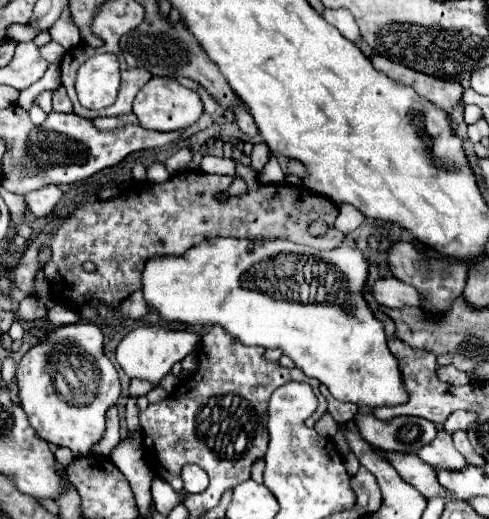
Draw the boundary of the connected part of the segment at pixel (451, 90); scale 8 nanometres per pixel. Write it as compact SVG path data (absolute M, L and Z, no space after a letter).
M373 54L369 60L387 78L391 78L399 84L411 86L419 96L427 98L429 102L433 102L443 112L451 112L461 102L461 96L463 96L461 84L453 84L453 82L437 80L433 76L425 76L421 72L415 72L415 70L407 68L407 66L395 64L395 62L379 56L379 54Z

